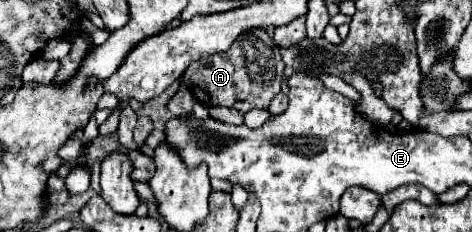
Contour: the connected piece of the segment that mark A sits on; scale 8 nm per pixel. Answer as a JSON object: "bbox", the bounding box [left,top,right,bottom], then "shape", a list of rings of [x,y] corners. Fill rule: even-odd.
{"bbox":[182,29,284,113],"shape":[[[252,29],[242,33],[226,53],[192,61],[182,75],[182,83],[206,107],[224,105],[246,113],[254,107],[268,109],[272,97],[280,91],[282,71],[284,63],[274,39],[264,29]]]}

